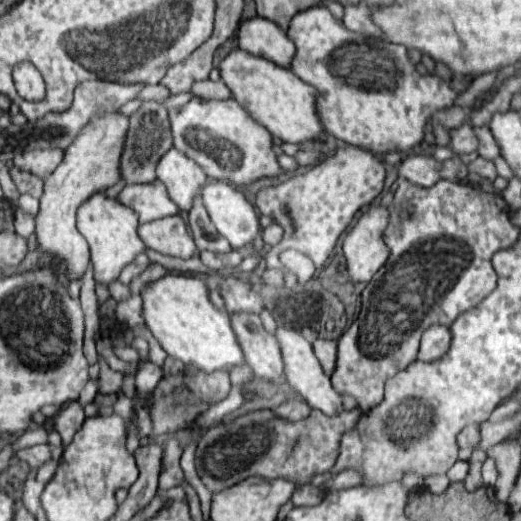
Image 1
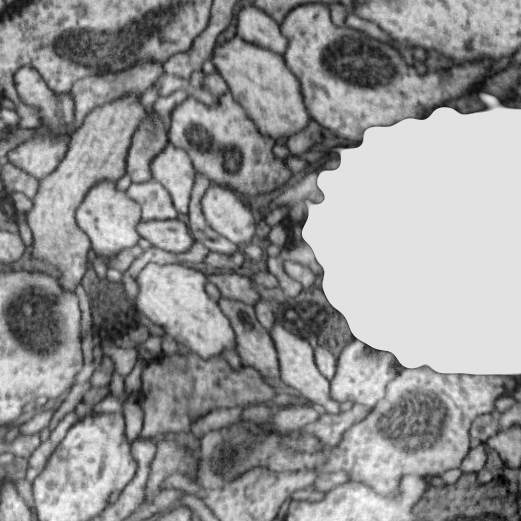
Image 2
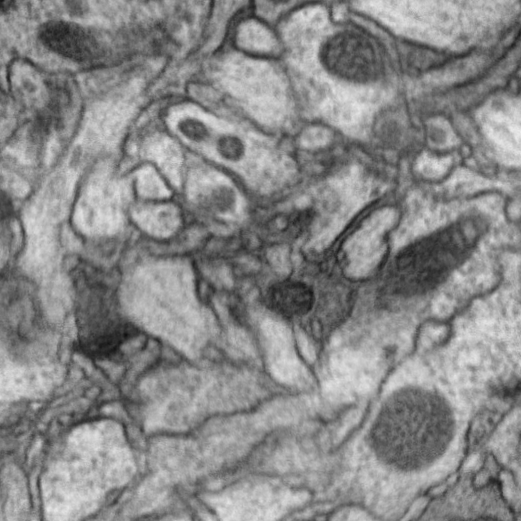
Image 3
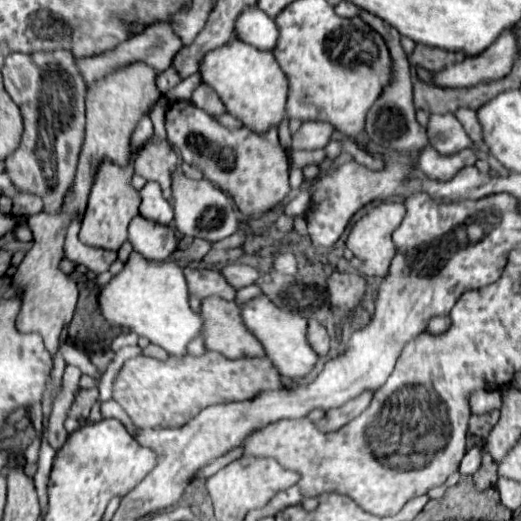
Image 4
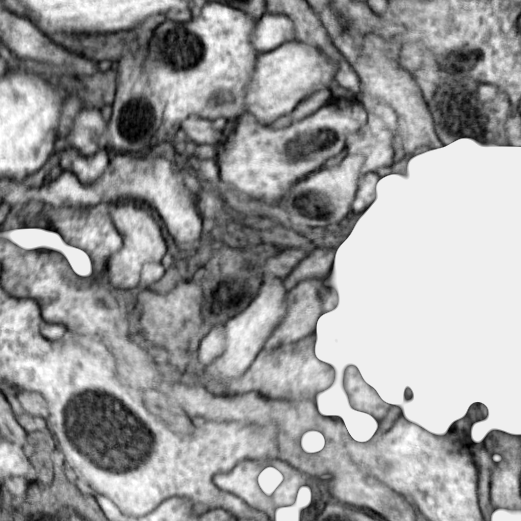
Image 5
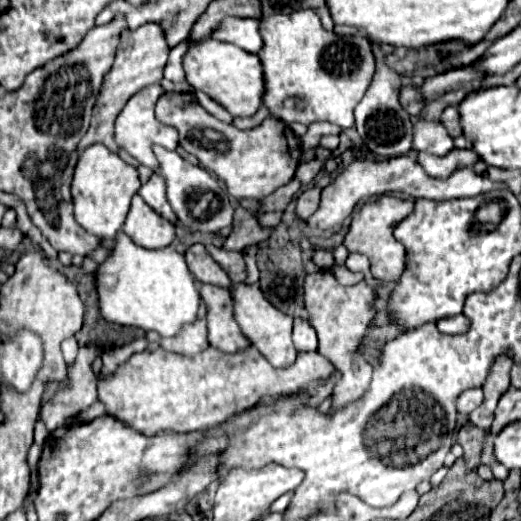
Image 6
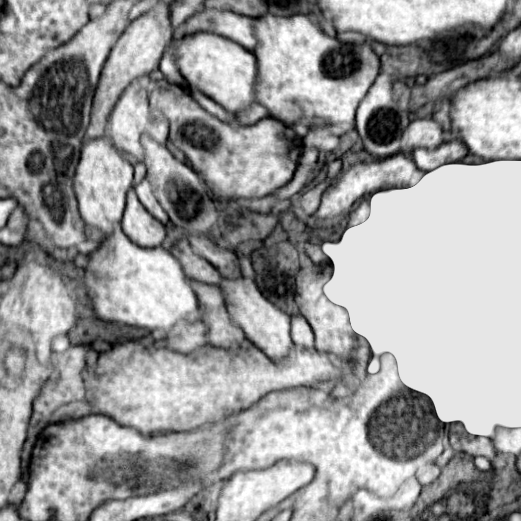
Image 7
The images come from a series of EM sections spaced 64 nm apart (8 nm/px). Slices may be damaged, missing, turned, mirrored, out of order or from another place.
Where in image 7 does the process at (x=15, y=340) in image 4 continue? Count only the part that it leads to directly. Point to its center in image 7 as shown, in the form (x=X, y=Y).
(x=14, y=359)

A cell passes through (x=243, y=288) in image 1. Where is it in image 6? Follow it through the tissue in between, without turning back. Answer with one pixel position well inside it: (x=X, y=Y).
(x=203, y=269)

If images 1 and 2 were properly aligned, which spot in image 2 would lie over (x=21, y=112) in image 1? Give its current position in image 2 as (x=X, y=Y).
(x=21, y=113)

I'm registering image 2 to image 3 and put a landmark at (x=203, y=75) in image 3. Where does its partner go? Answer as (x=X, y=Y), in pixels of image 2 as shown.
(x=206, y=63)

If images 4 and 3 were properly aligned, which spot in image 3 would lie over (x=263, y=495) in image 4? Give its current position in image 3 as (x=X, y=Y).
(x=273, y=514)

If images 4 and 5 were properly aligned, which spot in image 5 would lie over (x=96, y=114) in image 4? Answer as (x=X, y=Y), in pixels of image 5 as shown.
(x=424, y=122)

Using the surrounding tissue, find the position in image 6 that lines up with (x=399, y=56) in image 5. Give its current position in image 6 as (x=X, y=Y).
(x=122, y=43)

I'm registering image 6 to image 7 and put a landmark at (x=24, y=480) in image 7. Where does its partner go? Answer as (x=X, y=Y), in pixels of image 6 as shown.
(x=32, y=484)

